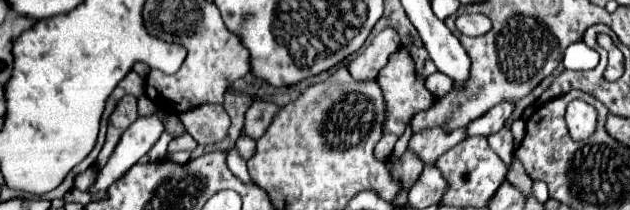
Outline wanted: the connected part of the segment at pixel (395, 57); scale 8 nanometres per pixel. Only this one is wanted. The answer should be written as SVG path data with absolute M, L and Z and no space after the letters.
M399 47L395 53L389 55L387 65L377 73L375 81L379 83L381 91L383 91L383 101L385 101L385 121L383 121L383 133L393 133L393 135L403 135L409 119L423 111L429 109L433 105L433 95L431 91L425 87L425 77L417 75L415 71L415 63L409 55L409 51L405 47Z

